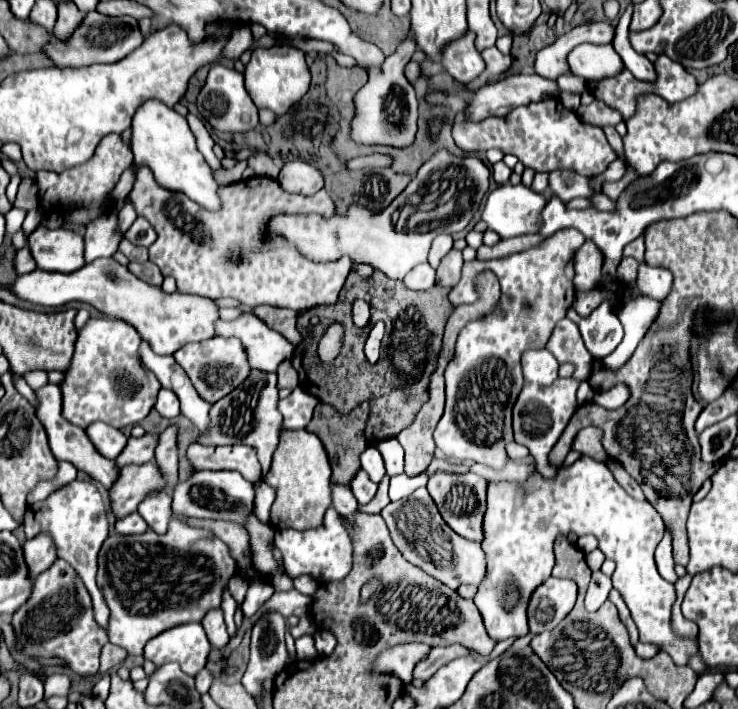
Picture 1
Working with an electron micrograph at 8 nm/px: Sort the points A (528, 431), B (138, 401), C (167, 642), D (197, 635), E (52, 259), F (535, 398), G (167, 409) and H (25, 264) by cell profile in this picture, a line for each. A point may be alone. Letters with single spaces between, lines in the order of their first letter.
A F
B
C D
E
G
H

